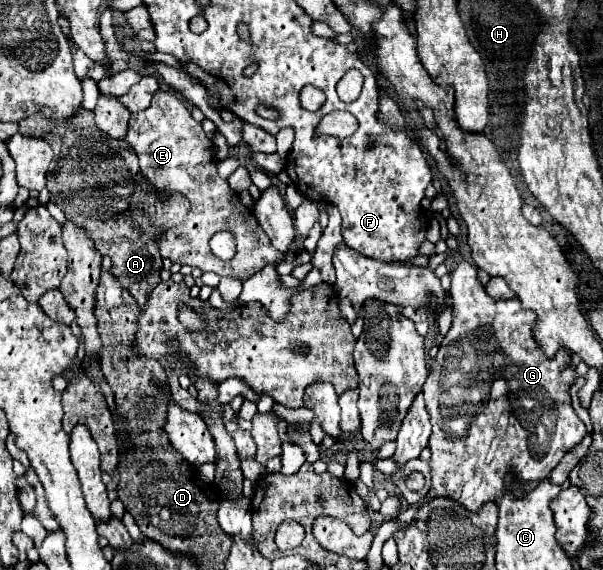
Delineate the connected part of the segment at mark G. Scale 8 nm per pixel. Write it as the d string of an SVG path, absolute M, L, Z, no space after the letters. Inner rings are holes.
M461 262L453 270L451 278L449 294L453 300L453 326L443 338L441 348L431 362L429 378L423 386L427 412L433 424L433 434L429 438L433 486L419 504L411 506L411 514L403 512L395 520L385 520L379 526L371 546L375 550L381 550L383 542L391 538L395 530L407 526L415 518L417 508L433 496L451 496L465 508L477 510L483 502L497 502L501 498L505 490L505 470L513 470L517 478L525 478L527 482L545 478L545 474L551 474L551 470L559 464L563 454L579 444L587 432L585 424L571 406L569 390L577 378L577 368L571 364L571 352L559 348L555 358L547 358L535 340L537 316L523 310L517 298L503 300L503 304L493 300L477 280L477 268L473 264Z

